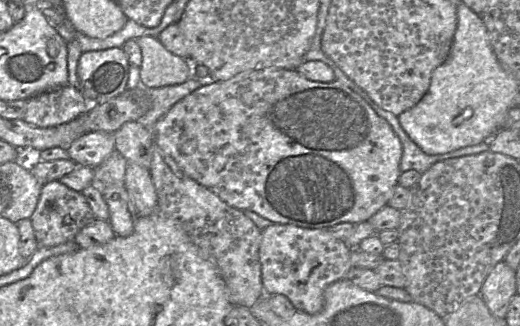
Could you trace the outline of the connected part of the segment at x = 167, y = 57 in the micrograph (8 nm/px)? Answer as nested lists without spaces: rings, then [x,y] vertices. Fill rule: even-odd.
[[[157,37],[134,39],[141,49],[140,85],[161,88],[179,85],[190,77],[191,63],[172,54]]]

